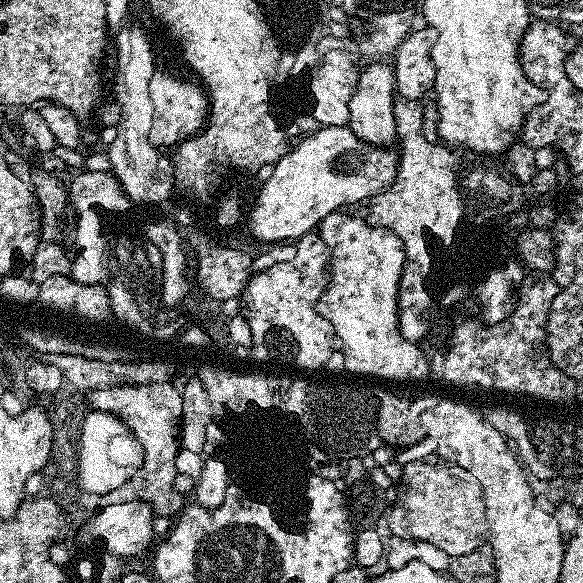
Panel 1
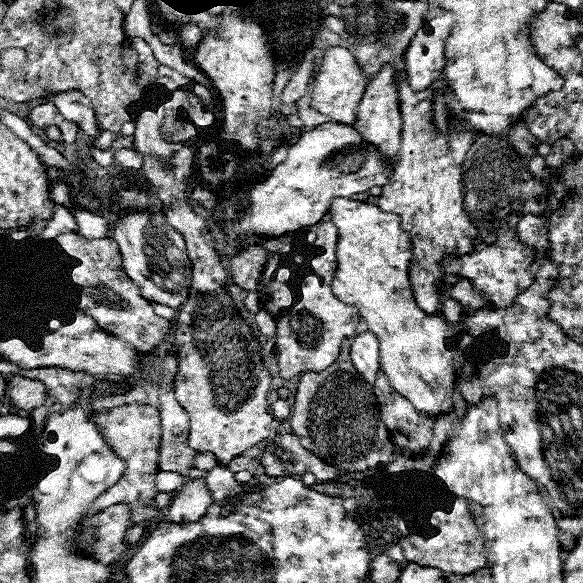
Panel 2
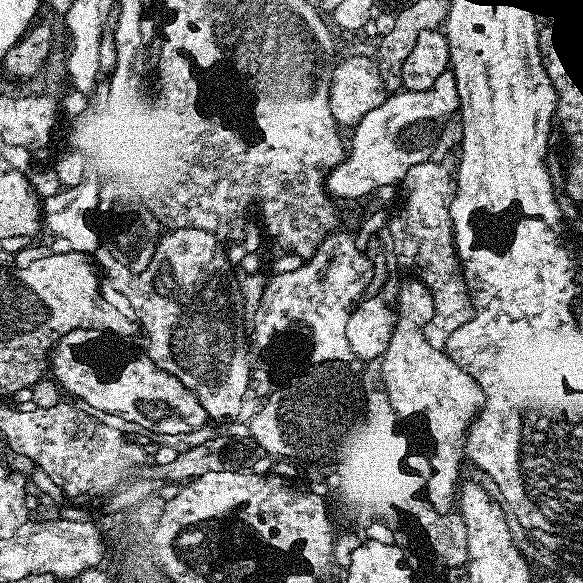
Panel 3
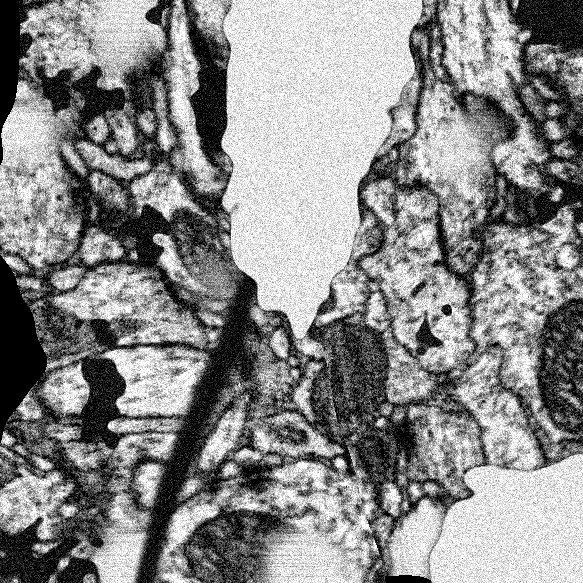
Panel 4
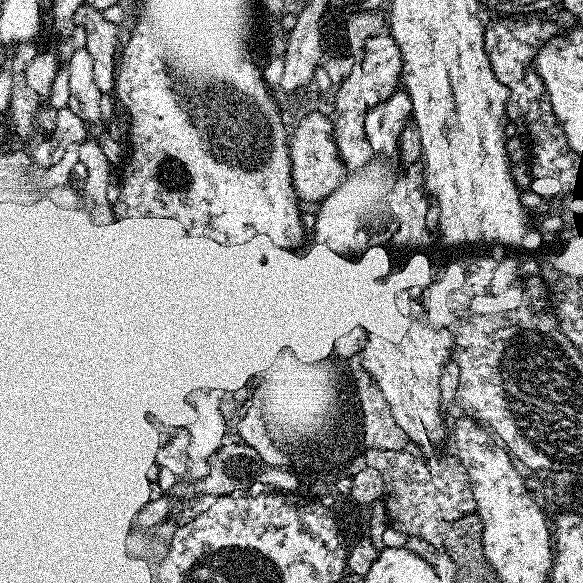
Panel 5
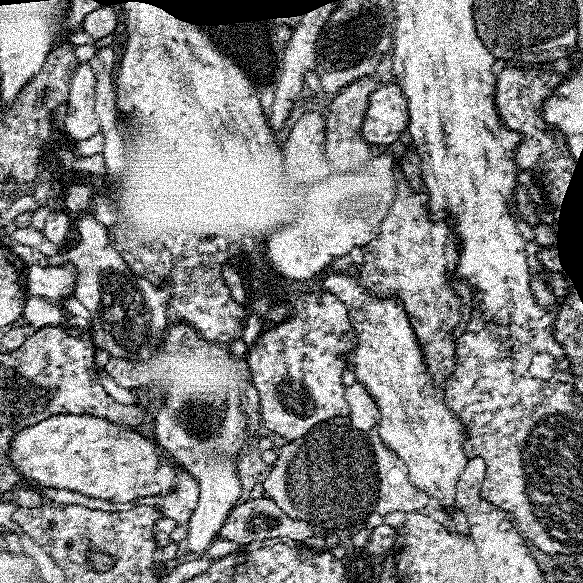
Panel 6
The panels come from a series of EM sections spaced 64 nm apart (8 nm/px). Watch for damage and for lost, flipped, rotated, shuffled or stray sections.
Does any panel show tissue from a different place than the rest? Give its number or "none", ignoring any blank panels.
none

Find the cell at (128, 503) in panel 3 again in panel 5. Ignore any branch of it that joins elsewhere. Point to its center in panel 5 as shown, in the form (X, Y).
(153, 514)

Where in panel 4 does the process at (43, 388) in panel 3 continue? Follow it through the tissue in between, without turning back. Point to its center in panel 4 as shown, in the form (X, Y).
(60, 433)

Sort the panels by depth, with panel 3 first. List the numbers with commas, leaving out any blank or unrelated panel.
3, 5, 6, 4, 1, 2

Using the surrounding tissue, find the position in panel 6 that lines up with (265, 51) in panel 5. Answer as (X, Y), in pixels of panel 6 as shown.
(262, 64)

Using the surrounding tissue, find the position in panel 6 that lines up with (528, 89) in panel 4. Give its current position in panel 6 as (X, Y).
(513, 192)

